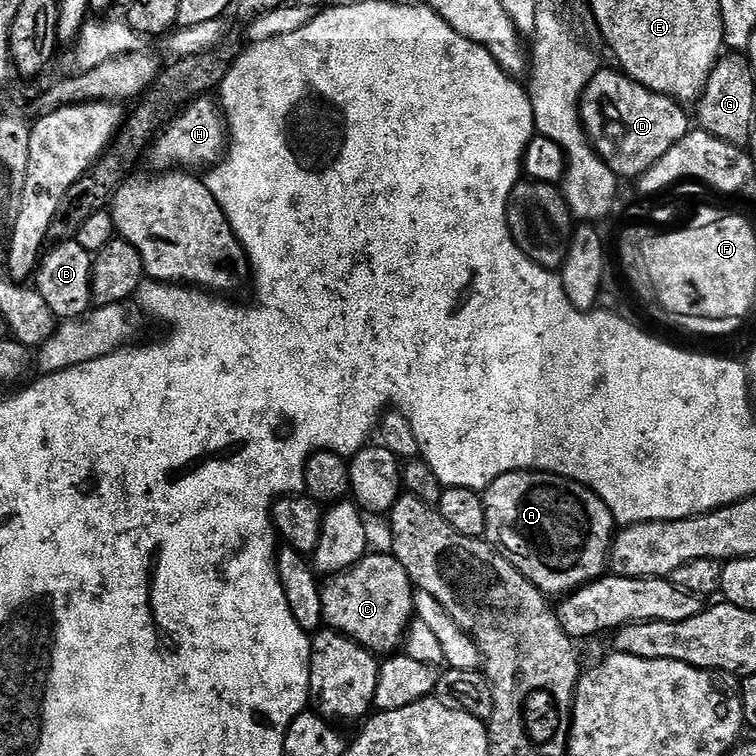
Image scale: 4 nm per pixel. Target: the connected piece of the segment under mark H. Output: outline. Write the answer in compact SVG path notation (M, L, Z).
M212 98L193 100L157 135L150 148L152 164L160 168L156 170L208 170L224 159L229 143L228 126L219 103Z

